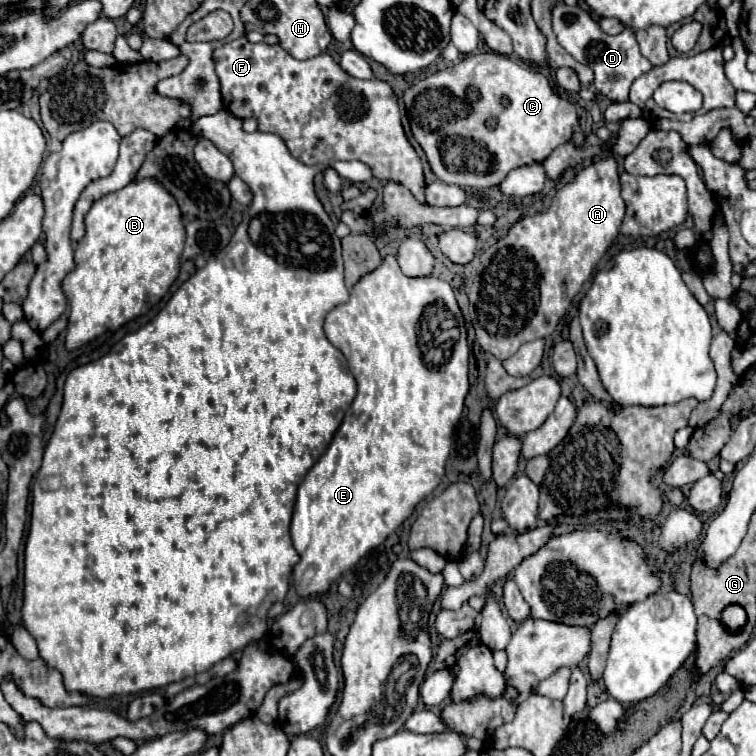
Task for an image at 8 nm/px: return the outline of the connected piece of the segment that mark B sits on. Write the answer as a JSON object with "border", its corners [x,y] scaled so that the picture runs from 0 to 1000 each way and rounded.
{"border":[[[188,237],[175,239],[159,253],[143,255],[135,263],[130,263],[122,276],[114,284],[114,311],[101,327],[98,343],[101,356],[90,361],[82,372],[82,382],[90,393],[90,443],[87,443],[87,459],[103,462],[106,456],[122,451],[124,446],[153,438],[164,427],[190,417],[198,411],[201,403],[206,403],[230,369],[238,361],[238,337],[243,329],[243,292],[241,279],[230,263],[230,258],[206,237]]]}

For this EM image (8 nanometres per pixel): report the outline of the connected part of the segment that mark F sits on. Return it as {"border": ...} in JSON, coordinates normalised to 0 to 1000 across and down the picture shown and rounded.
{"border":[[[325,49],[302,54],[294,62],[283,65],[280,78],[288,89],[296,142],[317,157],[339,155],[341,171],[370,179],[392,210],[407,216],[402,205],[410,205],[407,218],[429,213],[479,213],[495,226],[495,234],[500,234],[503,239],[532,242],[542,250],[550,266],[561,266],[563,237],[558,213],[532,171],[526,131],[513,110],[500,104],[479,107],[463,102],[434,70],[423,70],[413,78],[394,81],[381,73],[370,60],[331,57]]]}

